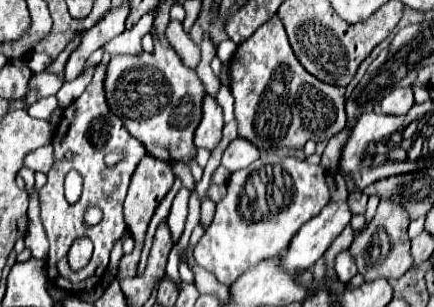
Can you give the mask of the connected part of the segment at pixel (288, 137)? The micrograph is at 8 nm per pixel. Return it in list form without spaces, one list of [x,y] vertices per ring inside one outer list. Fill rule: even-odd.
[[[271,17],[237,47],[231,59],[231,77],[239,137],[249,139],[261,151],[271,147],[303,149],[307,139],[331,139],[347,123],[345,89],[327,85],[301,67],[279,17]]]

